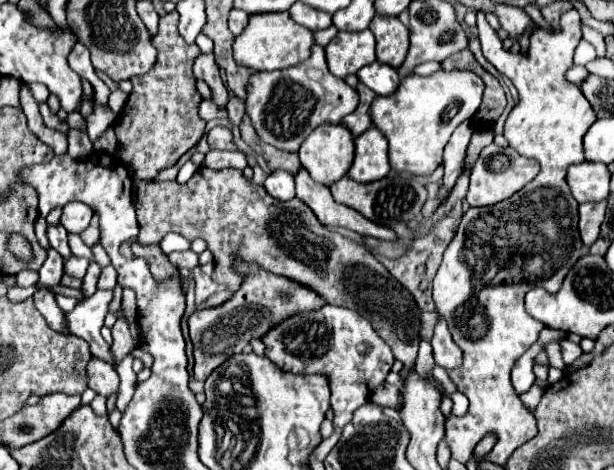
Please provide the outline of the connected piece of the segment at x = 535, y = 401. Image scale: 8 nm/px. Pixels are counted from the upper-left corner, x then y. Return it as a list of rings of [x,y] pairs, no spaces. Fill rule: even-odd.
[[[534,384],[528,392],[520,395],[520,399],[527,408],[533,411],[539,404],[546,388]]]

